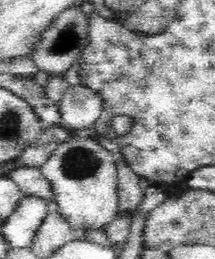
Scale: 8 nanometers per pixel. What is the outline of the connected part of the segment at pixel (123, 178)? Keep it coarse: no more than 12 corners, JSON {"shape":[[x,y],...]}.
{"shape":[[124,157],[117,168],[118,212],[143,200],[141,178]]}

